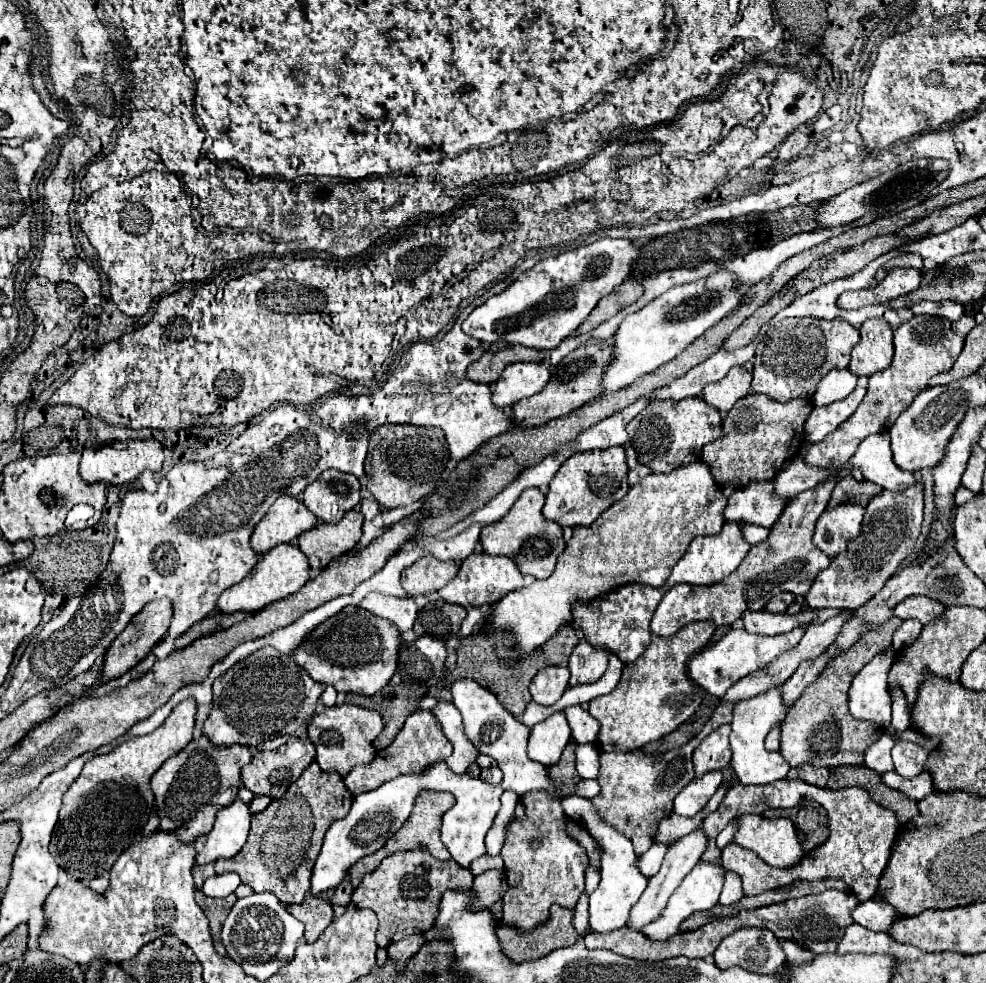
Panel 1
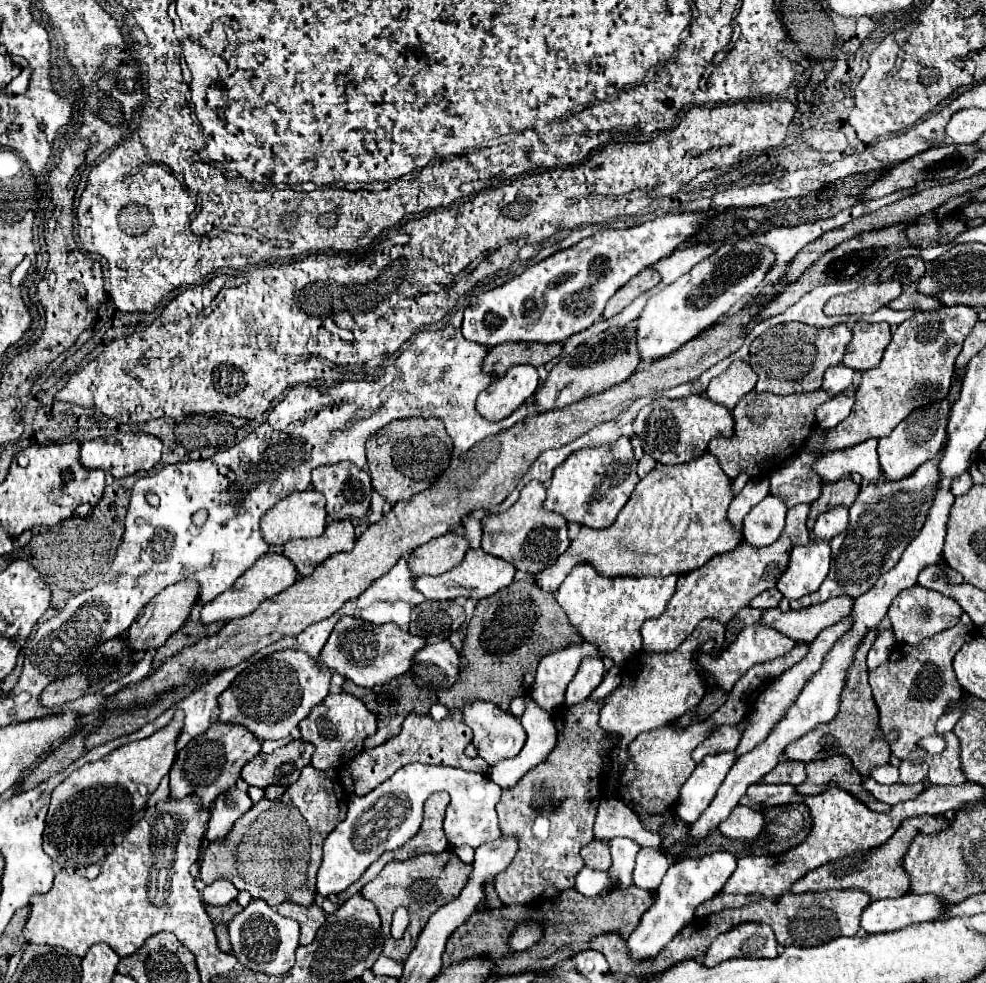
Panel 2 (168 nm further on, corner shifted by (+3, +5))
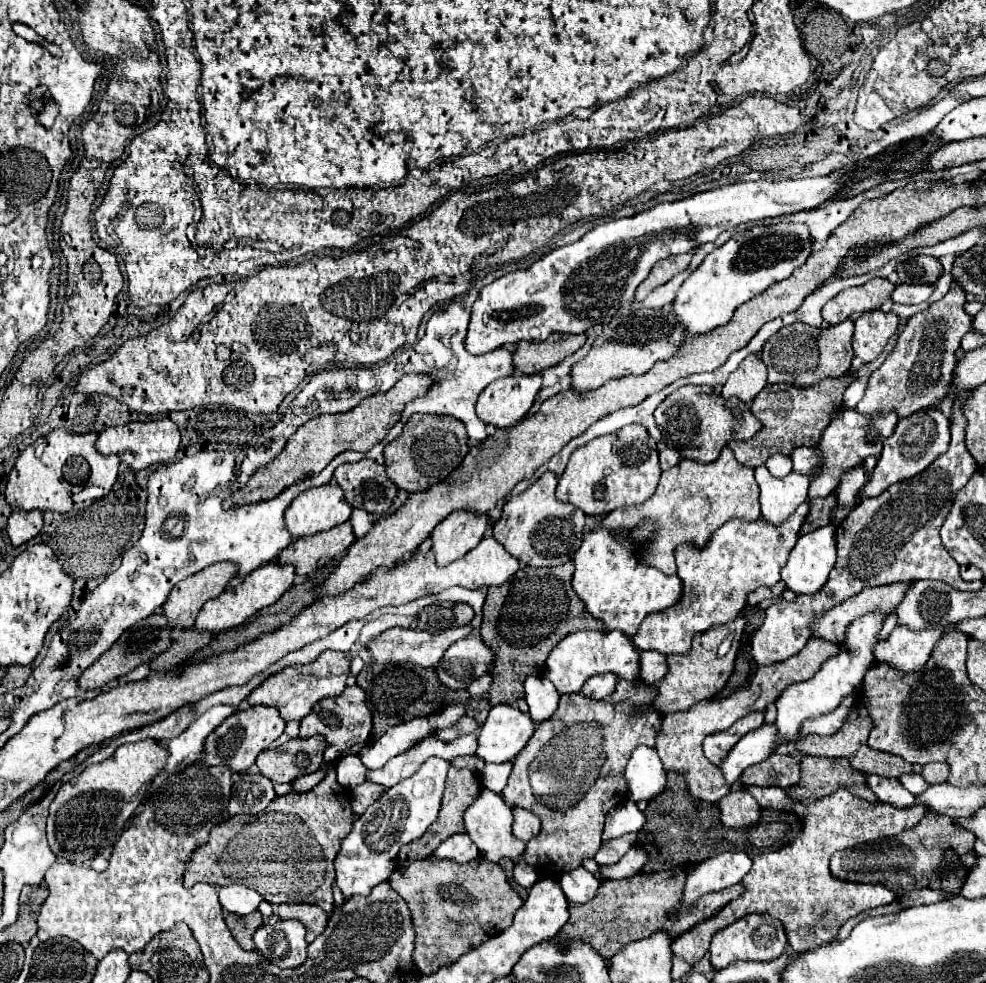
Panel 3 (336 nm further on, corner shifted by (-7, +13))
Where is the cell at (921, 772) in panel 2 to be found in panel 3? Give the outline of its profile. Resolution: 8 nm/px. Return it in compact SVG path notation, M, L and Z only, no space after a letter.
M927 763L927 765L923 765L921 775L929 785L937 785L947 779L949 767L947 767L947 763Z

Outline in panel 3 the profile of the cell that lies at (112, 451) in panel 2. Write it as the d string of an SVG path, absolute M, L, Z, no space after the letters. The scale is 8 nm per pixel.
M157 419L157 421L135 421L123 427L107 427L99 433L95 447L101 455L119 455L119 459L125 461L131 471L139 471L151 465L169 463L179 449L179 441L181 441L179 429L171 419Z

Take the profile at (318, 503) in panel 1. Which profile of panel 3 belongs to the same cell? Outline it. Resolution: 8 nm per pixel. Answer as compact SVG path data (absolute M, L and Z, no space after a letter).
M363 459L339 465L333 477L343 489L345 501L351 507L369 513L385 513L397 495L397 487L385 475L385 465L379 465L377 461Z

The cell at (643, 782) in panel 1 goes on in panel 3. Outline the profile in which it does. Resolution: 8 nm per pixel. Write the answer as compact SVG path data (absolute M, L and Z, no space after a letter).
M811 637L807 641L807 645L797 655L791 655L789 659L779 661L779 663L759 665L751 683L745 689L739 689L737 693L733 693L731 697L721 699L721 701L703 701L703 703L693 705L687 711L665 715L661 729L657 733L657 739L655 739L655 749L661 757L663 769L667 773L675 771L675 773L685 775L689 793L695 799L709 801L709 803L719 801L723 795L729 793L729 787L723 783L723 775L721 775L719 767L709 763L709 759L703 755L703 749L701 749L703 739L711 733L729 729L737 719L741 719L753 711L765 711L765 707L769 703L777 701L777 697L783 693L783 689L787 689L793 683L809 679L823 665L825 659L835 655L835 651L839 651L839 645L825 641L825 639L819 639L819 637Z

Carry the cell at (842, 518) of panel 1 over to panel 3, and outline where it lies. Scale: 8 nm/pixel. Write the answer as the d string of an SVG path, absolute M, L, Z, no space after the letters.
M853 467L851 471L847 471L837 487L837 505L851 507L857 501L861 489L867 485L867 481L869 473L863 467Z

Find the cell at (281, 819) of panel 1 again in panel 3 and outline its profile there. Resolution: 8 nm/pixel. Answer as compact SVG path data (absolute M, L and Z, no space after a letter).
M323 765L325 779L315 785L311 791L297 795L295 791L287 795L279 795L273 799L265 811L259 815L235 815L223 823L219 823L207 841L207 845L199 847L185 871L185 887L191 887L193 883L205 881L215 885L231 885L241 883L247 885L269 903L313 903L325 909L327 913L333 911L333 895L331 887L335 881L335 869L333 859L339 851L339 843L343 837L349 835L353 821L359 817L351 809L351 793L343 785L337 783L335 767Z

